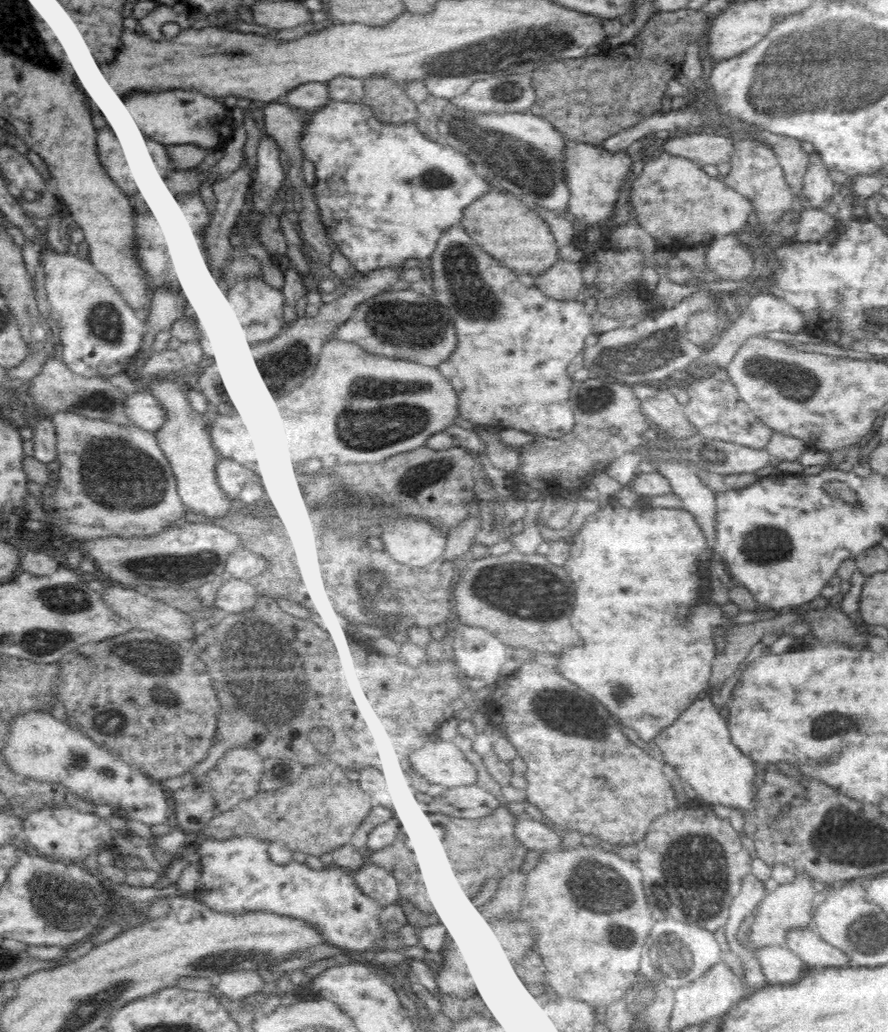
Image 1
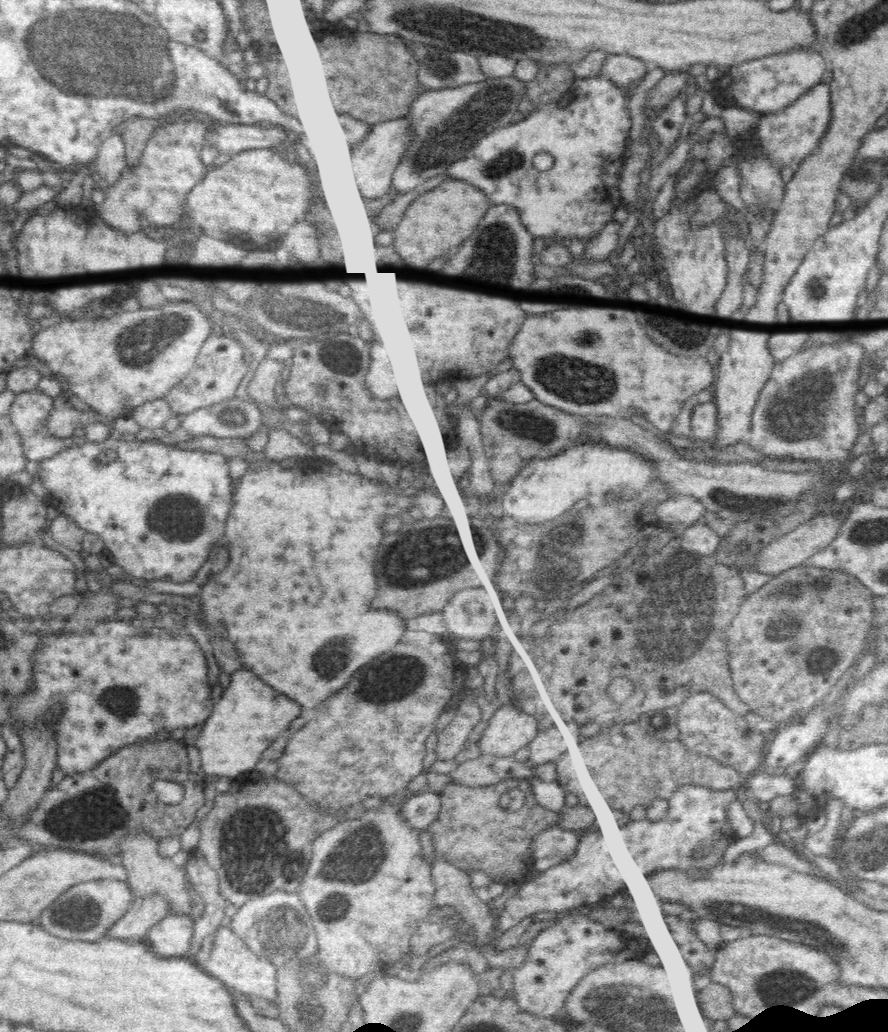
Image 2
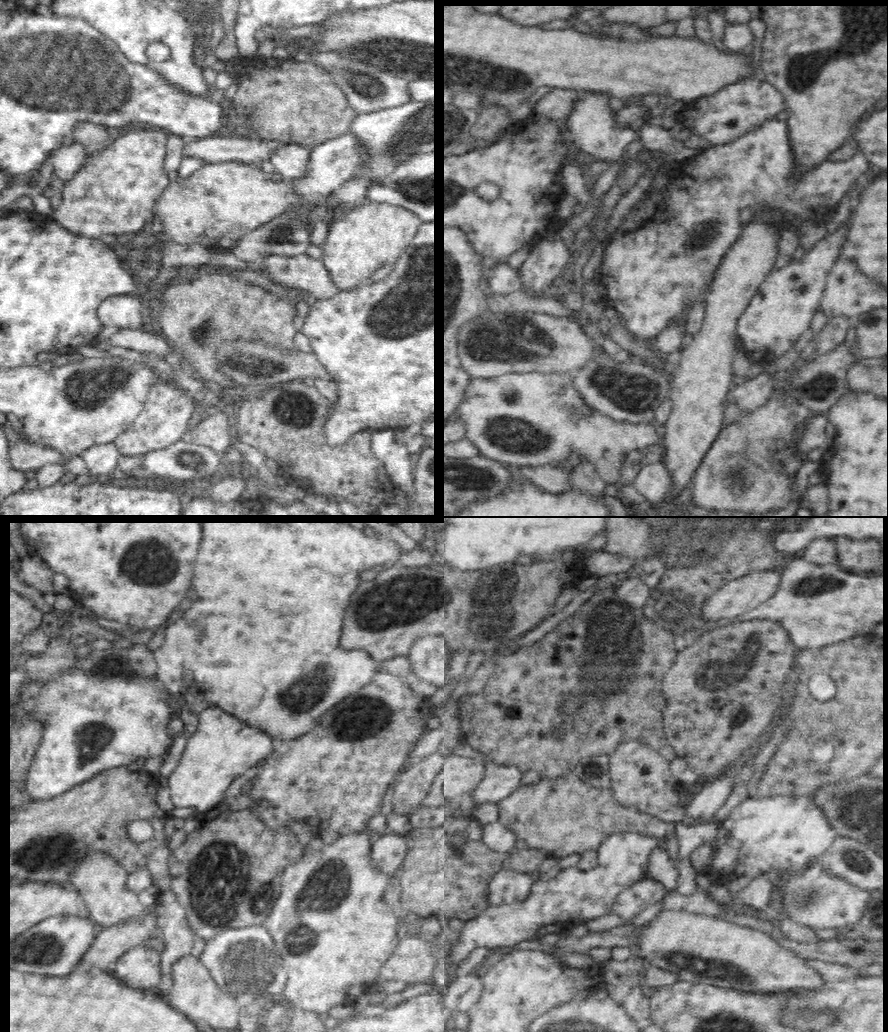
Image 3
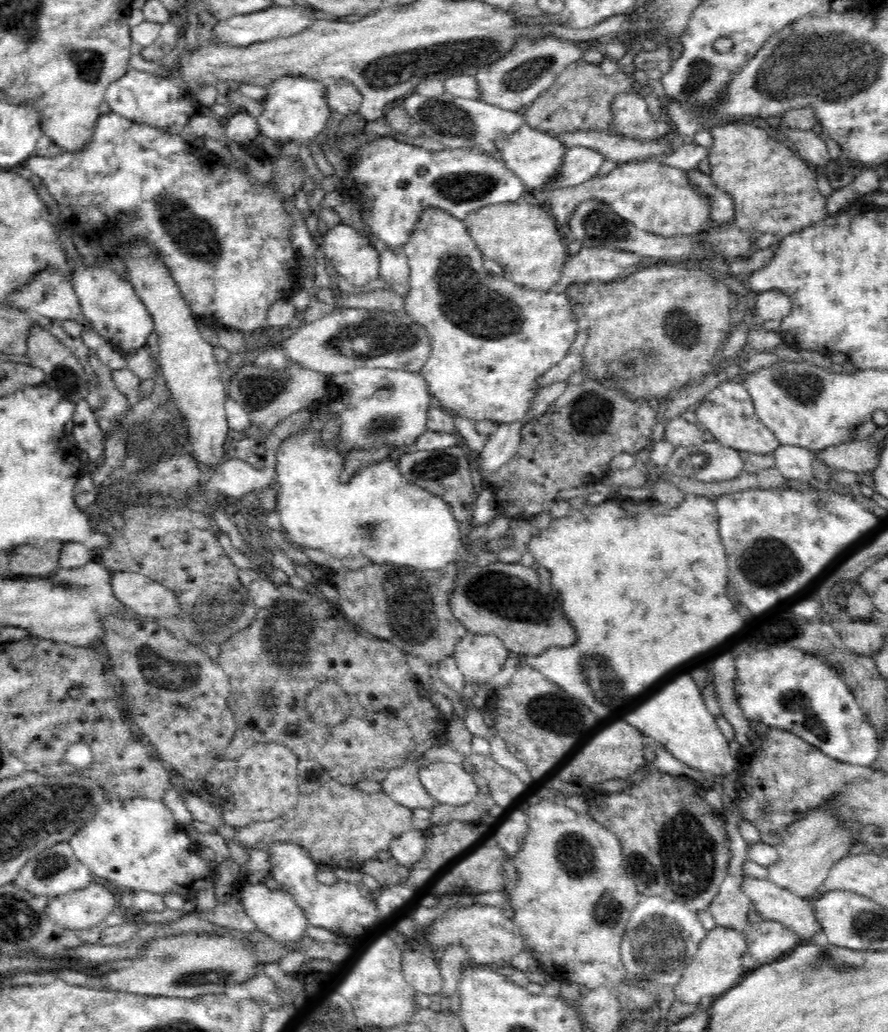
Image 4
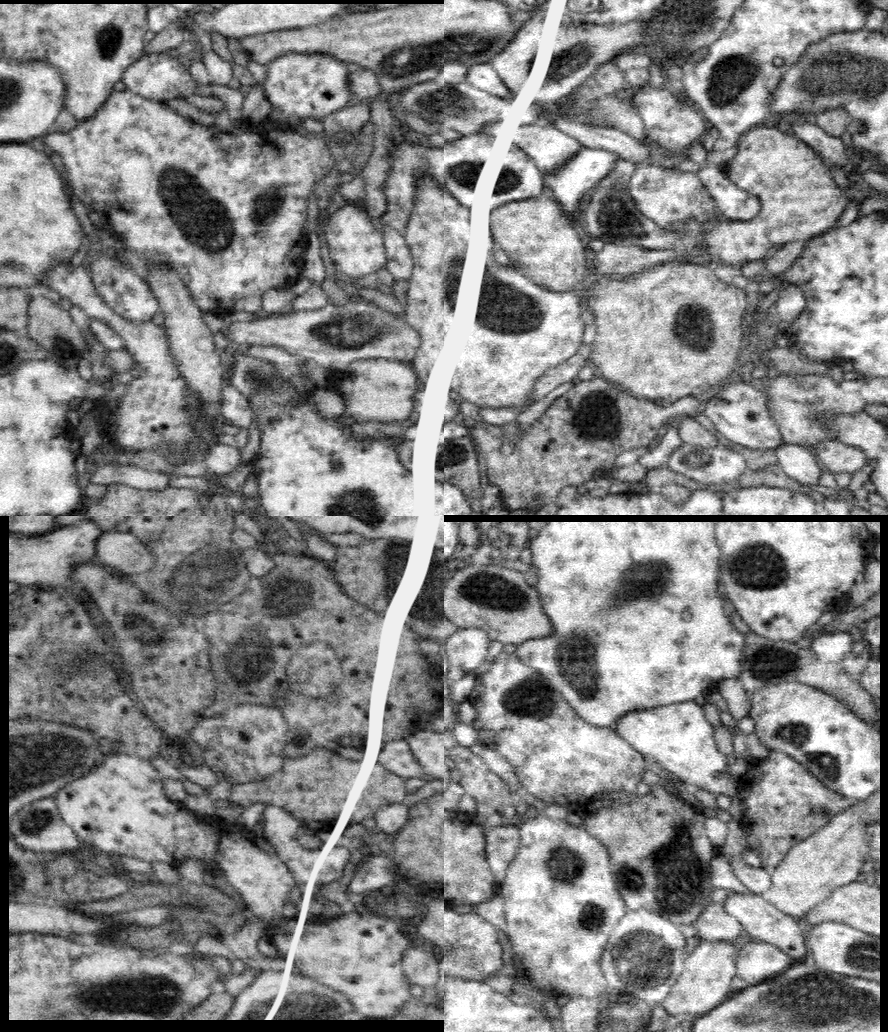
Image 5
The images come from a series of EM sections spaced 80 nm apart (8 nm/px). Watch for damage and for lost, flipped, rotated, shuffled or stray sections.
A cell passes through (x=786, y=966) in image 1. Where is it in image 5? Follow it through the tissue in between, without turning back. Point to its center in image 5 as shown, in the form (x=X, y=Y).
(x=757, y=962)

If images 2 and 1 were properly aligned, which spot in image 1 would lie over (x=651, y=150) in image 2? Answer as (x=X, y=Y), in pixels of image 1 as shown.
(x=293, y=174)

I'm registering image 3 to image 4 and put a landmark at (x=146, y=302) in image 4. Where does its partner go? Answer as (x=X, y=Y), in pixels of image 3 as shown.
(x=746, y=304)

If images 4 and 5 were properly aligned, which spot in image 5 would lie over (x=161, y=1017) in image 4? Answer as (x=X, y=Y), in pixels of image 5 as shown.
(x=139, y=974)

